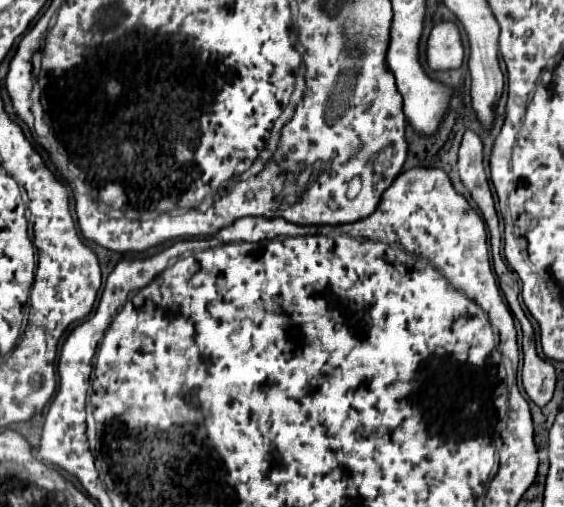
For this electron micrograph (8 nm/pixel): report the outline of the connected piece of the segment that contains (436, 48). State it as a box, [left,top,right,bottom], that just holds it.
[426,22,464,72]

